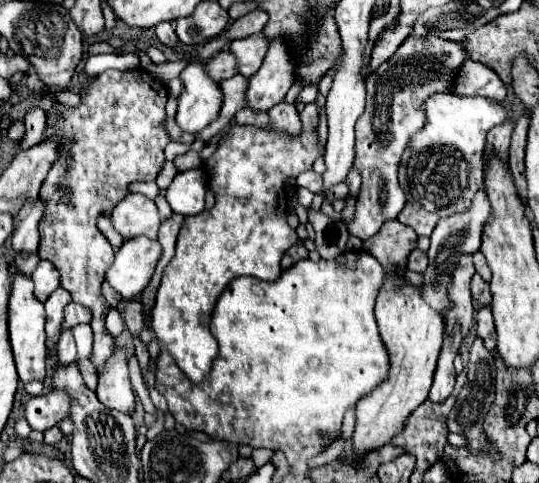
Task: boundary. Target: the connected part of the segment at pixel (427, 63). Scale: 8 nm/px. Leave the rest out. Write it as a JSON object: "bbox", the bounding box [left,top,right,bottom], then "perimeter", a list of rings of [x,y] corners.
{"bbox":[347,37,465,241],"perimeter":[[[407,37],[397,53],[367,77],[367,105],[355,125],[355,165],[363,177],[363,185],[355,217],[347,225],[349,233],[361,241],[373,237],[385,221],[395,219],[403,209],[405,193],[397,183],[401,153],[413,133],[425,123],[423,101],[433,93],[449,93],[463,59],[465,53],[455,41],[439,37]]]}

